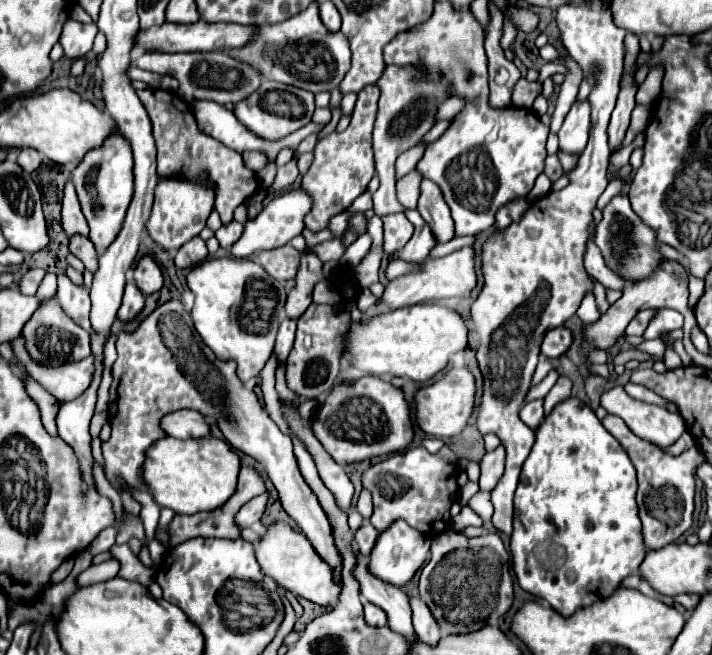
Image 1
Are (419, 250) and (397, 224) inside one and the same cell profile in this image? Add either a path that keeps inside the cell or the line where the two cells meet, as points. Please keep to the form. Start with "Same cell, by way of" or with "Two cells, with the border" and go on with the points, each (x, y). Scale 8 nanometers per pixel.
Two cells, with the border (397, 254), (407, 245), (407, 242), (409, 242), (414, 234), (414, 226), (405, 216), (405, 213)

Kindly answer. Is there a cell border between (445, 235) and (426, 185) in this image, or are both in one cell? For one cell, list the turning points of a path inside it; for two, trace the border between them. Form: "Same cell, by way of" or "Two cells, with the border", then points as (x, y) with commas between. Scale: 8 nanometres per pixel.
Same cell, by way of (433, 210)

